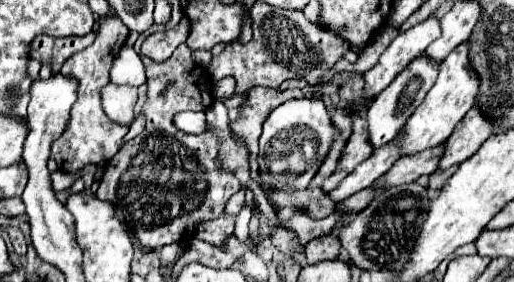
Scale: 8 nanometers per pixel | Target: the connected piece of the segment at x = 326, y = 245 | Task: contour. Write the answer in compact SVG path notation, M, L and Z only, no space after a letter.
M339 226L335 228L335 236L323 236L319 240L311 240L305 246L307 264L317 264L317 262L323 262L323 260L337 258L339 250L341 250L341 244L337 240L337 230L339 230Z

